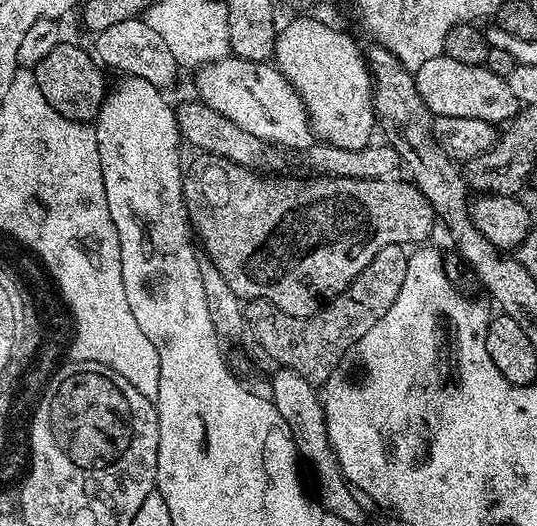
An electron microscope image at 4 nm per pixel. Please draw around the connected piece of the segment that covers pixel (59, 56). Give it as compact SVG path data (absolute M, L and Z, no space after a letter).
M58 44L38 65L35 65L32 72L40 92L44 94L44 99L52 103L57 113L73 121L90 123L102 110L102 101L106 98L108 84L106 85L107 74L103 66L87 50L86 53L78 45Z

